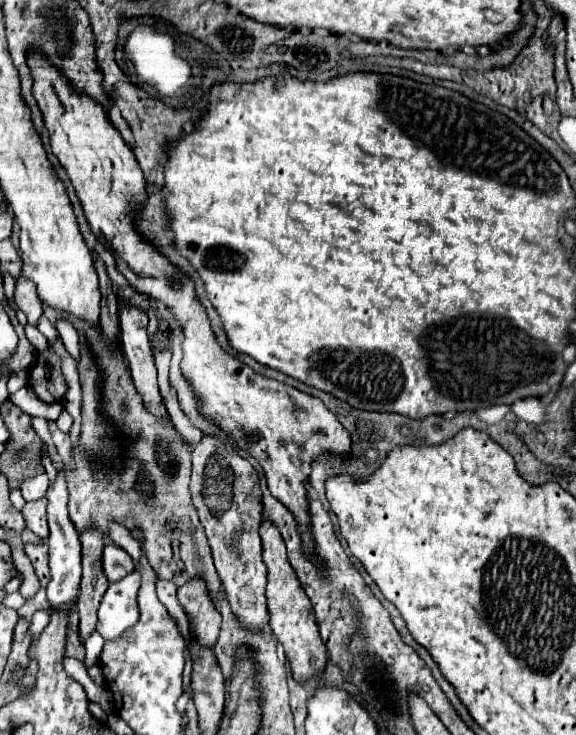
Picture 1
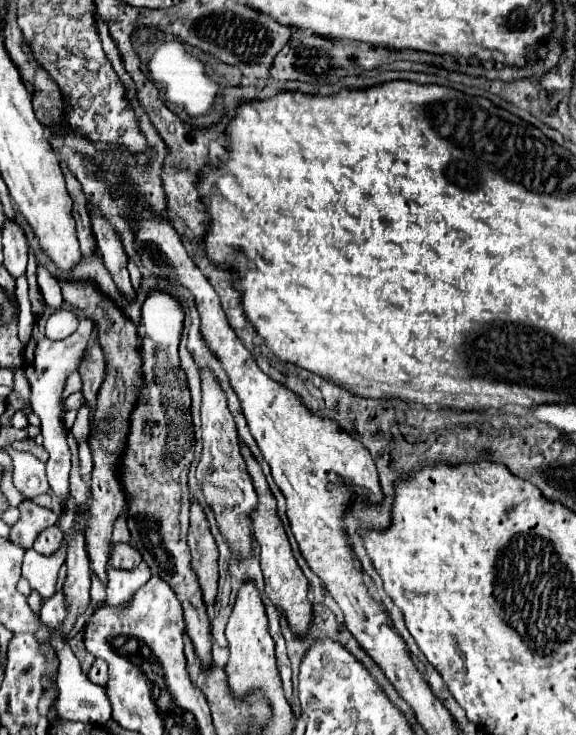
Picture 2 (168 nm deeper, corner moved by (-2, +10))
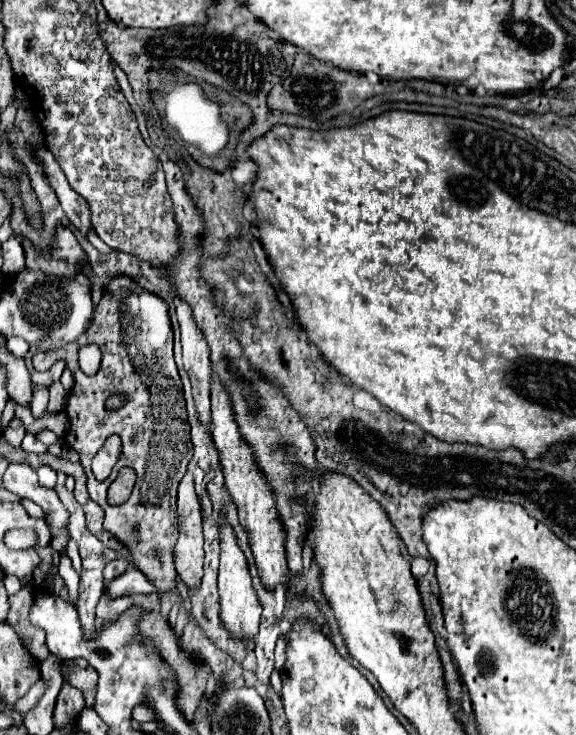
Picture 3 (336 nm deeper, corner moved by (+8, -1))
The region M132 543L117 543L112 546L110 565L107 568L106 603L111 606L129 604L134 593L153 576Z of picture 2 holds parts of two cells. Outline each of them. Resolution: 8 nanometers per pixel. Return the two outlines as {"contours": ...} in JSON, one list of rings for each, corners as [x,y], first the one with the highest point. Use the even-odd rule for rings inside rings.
{"contours":[[[[117,543],[112,546],[110,566],[114,569],[135,569],[143,561],[139,550],[132,543]]],[[[140,562],[135,569],[114,569],[110,565],[107,568],[107,597],[106,603],[111,606],[129,604],[134,593],[141,589],[153,576],[154,572],[148,568],[148,564]]]]}

